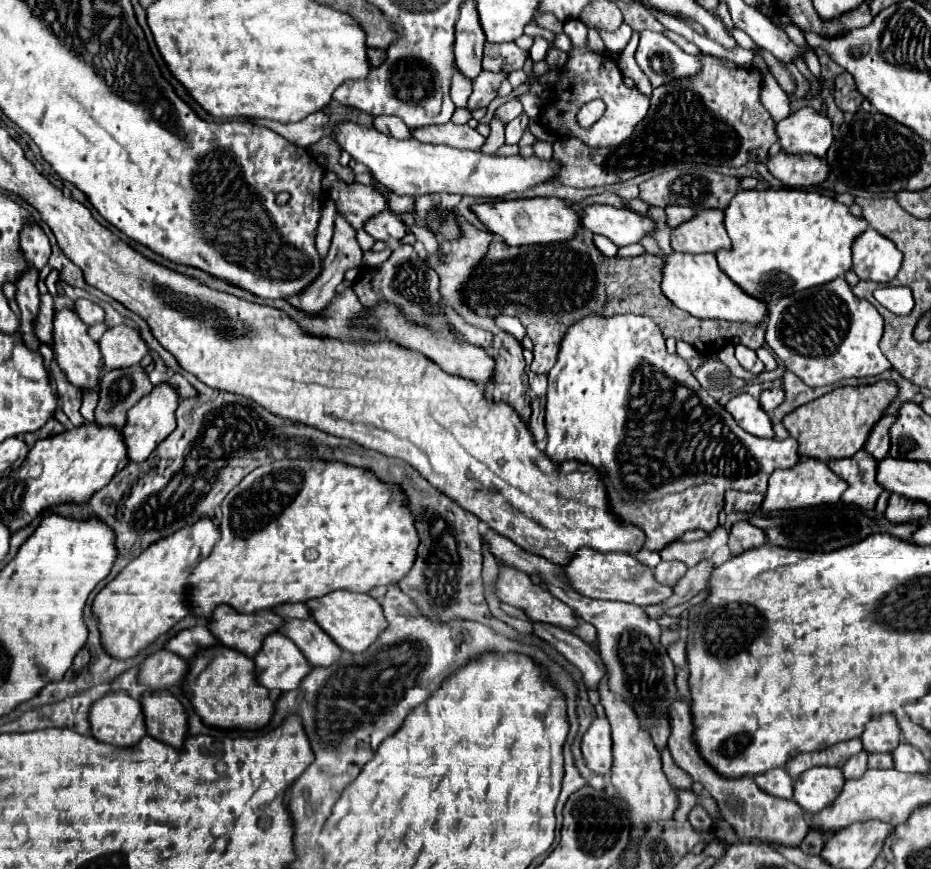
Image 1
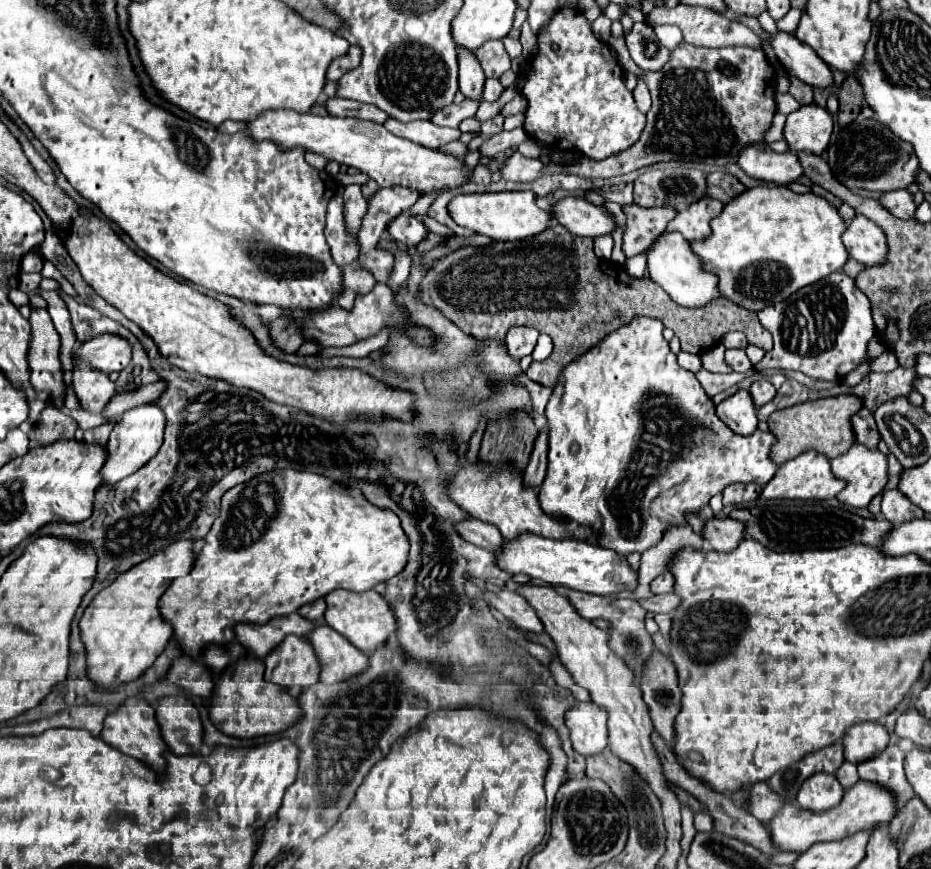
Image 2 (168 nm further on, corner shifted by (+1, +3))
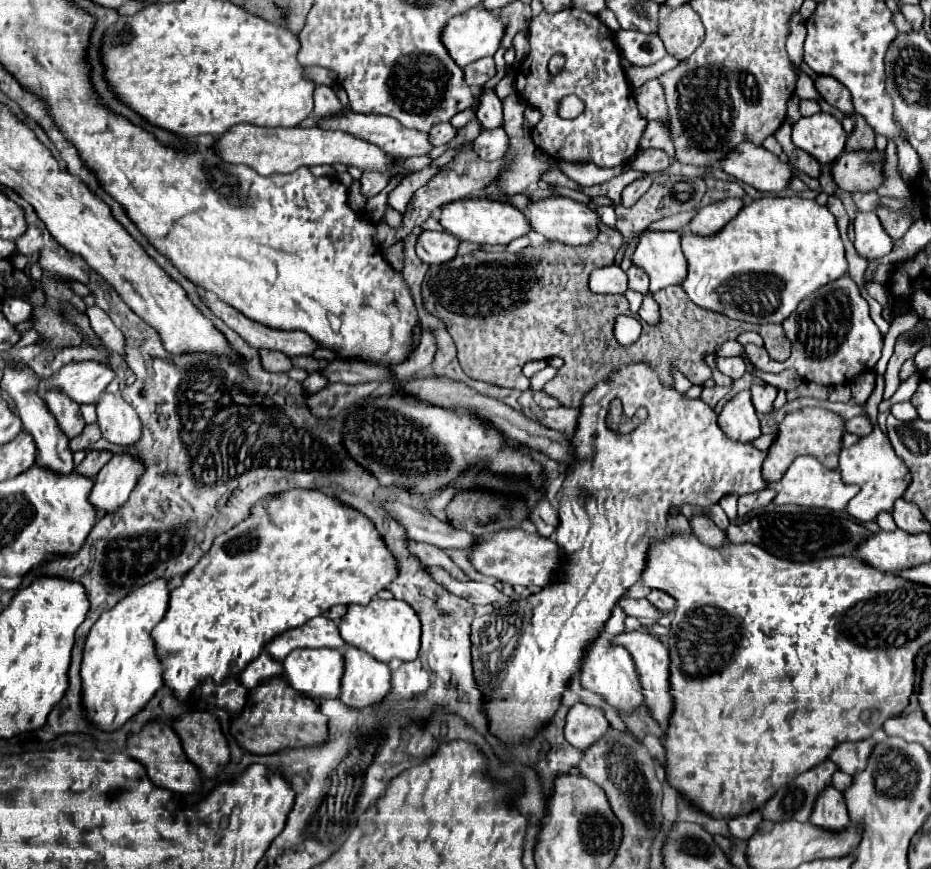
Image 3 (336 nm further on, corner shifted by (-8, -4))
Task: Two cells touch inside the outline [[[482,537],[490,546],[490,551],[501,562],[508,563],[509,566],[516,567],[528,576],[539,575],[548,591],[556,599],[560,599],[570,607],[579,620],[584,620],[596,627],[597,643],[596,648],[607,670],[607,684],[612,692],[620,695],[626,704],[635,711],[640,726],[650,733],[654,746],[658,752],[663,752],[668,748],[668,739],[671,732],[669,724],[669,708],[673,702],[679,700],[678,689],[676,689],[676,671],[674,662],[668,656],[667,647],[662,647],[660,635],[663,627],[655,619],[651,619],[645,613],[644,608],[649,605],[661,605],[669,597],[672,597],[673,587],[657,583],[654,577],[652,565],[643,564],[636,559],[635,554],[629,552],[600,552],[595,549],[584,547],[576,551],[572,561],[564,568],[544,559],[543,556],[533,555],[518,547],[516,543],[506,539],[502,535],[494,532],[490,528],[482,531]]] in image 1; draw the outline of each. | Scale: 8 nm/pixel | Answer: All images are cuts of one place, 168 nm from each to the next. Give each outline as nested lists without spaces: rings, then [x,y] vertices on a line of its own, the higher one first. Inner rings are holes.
[[[490,528],[482,531],[482,537],[490,546],[490,551],[501,562],[516,567],[528,576],[539,575],[548,591],[556,599],[560,599],[570,607],[579,620],[584,620],[596,627],[596,648],[607,670],[607,684],[612,692],[620,695],[626,704],[635,711],[640,726],[650,733],[658,752],[668,748],[671,732],[669,724],[669,708],[679,700],[676,689],[676,671],[674,662],[668,656],[667,647],[662,647],[660,635],[663,627],[655,619],[645,613],[644,608],[622,601],[591,599],[575,591],[564,573],[564,568],[544,559],[543,556],[533,555],[518,547],[516,543],[506,539]]]
[[[584,547],[565,565],[564,573],[575,591],[591,599],[622,601],[646,608],[661,605],[673,594],[673,587],[657,583],[652,565],[640,563],[629,552],[600,552]]]

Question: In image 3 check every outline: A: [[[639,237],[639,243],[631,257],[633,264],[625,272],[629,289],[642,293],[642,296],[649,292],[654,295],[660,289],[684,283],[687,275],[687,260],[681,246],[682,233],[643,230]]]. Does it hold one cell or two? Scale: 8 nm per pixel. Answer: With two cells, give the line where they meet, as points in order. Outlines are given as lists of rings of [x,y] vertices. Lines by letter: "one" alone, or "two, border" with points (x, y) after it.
A: two, border (632, 264), (637, 264), (647, 274), (649, 291)

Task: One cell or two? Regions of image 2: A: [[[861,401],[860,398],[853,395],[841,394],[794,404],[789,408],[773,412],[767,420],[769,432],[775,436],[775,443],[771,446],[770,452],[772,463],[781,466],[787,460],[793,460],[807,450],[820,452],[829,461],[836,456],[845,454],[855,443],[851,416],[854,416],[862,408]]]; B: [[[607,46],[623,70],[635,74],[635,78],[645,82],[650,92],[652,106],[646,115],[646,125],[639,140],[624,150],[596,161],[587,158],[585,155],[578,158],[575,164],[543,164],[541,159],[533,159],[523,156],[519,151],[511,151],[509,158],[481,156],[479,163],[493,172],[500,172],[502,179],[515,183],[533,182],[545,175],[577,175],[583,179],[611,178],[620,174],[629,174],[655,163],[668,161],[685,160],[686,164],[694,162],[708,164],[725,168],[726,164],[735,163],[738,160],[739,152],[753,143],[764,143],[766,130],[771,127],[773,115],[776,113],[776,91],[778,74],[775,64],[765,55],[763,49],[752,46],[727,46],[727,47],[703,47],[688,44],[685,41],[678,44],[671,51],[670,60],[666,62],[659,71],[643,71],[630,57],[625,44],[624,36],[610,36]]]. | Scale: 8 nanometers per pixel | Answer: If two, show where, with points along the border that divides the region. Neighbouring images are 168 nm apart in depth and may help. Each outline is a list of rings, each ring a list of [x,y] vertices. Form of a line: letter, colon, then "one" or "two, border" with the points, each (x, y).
A: one
B: one

